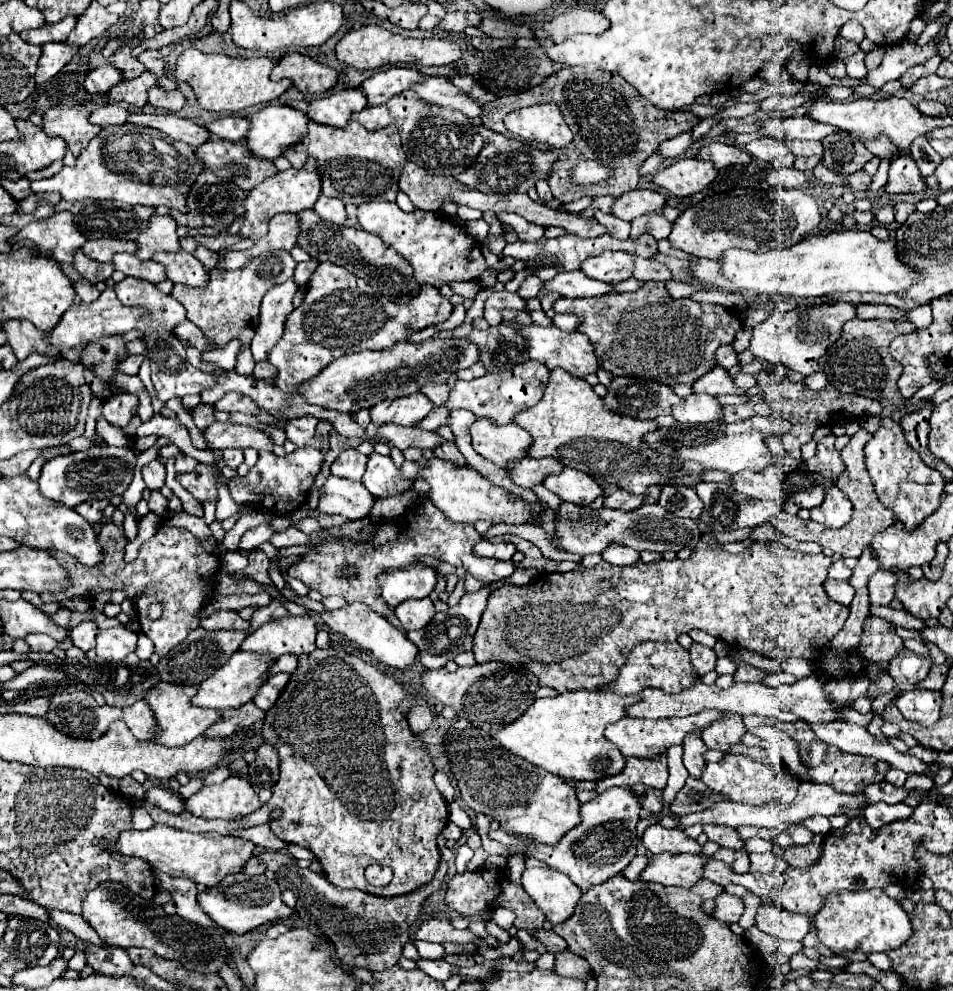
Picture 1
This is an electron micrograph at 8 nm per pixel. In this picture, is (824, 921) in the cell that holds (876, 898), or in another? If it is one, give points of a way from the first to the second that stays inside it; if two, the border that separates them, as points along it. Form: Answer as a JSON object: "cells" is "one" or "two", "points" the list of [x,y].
{"cells":"one","points":[[849,915]]}

